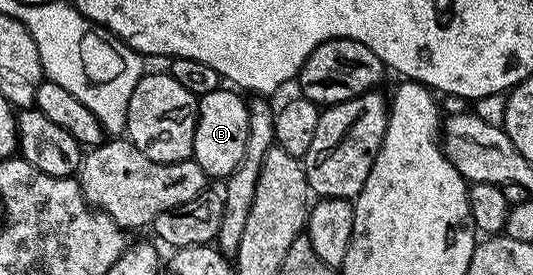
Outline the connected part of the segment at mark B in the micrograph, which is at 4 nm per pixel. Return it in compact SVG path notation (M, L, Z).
M218 89L197 100L197 124L193 142L193 159L210 179L224 180L243 161L247 149L249 104L236 90Z

